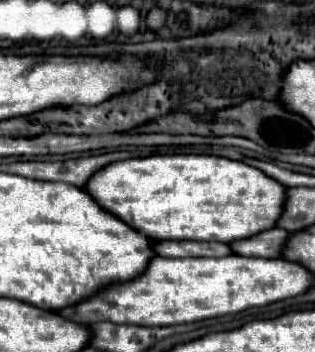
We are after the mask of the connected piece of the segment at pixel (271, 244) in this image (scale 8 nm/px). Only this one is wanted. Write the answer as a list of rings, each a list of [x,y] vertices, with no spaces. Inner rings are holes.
[[[275,227],[275,229],[269,229],[265,233],[259,233],[257,237],[235,241],[233,249],[237,255],[277,257],[277,253],[281,253],[281,245],[285,245],[285,237],[289,237],[289,231]]]

